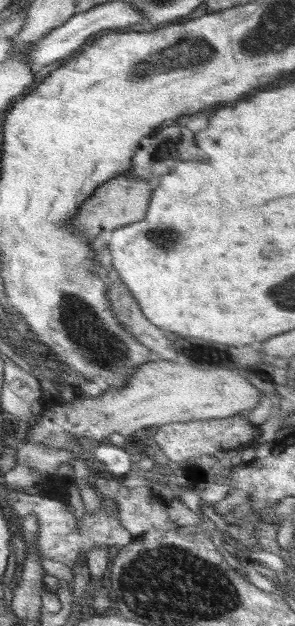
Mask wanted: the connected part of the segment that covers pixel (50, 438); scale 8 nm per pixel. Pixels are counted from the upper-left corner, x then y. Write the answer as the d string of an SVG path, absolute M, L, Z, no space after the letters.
M161 359L150 361L137 368L121 389L105 387L102 395L93 397L75 396L71 402L64 401L46 408L27 428L28 440L39 442L50 448L80 450L79 438L92 438L96 442L107 442L112 432L132 436L134 432L151 426L162 426L172 422L190 422L228 418L246 414L254 409L262 392L258 392L242 376L246 368L228 370L192 370L182 368L174 361Z

